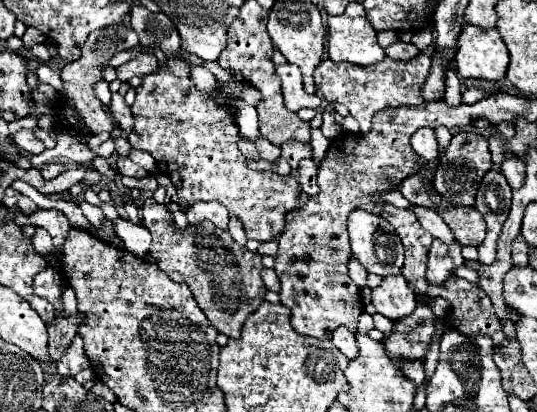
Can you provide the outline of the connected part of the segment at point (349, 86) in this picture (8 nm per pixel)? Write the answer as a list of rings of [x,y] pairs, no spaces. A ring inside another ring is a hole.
[[[419,53],[411,61],[395,61],[385,57],[383,61],[369,67],[359,67],[351,63],[333,63],[331,59],[325,59],[315,69],[313,77],[317,91],[327,99],[327,103],[345,105],[349,113],[359,121],[361,133],[367,133],[369,121],[375,111],[381,111],[385,107],[423,103],[419,101],[419,89],[423,87],[429,69],[431,69],[431,57],[427,57],[425,53]]]

